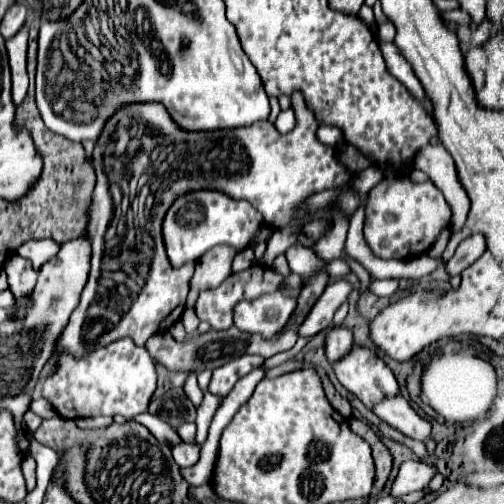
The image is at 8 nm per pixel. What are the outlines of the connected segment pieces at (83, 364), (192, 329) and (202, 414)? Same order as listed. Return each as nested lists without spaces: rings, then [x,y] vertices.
[[[120,338],[80,360],[62,354],[56,374],[46,378],[42,386],[42,396],[62,418],[76,420],[78,416],[122,414],[132,420],[148,408],[148,402],[156,390],[156,370],[154,360],[144,346],[136,346],[130,338]]]
[[[186,308],[183,312],[181,321],[189,335],[194,335],[196,333],[200,320],[194,310],[188,310],[188,308]]]
[[[206,392],[204,394],[204,402],[200,404],[198,408],[198,418],[196,418],[196,426],[198,426],[198,434],[196,434],[196,444],[202,444],[208,436],[208,426],[210,426],[210,420],[214,416],[214,412],[218,410],[218,406],[222,404],[222,396],[216,396],[212,392]]]

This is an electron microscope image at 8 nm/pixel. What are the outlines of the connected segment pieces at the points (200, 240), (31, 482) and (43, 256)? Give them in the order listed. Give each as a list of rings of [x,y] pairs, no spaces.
[[[196,190],[184,194],[172,204],[172,208],[164,218],[162,234],[164,234],[164,244],[170,264],[174,268],[180,268],[186,262],[196,262],[212,246],[218,244],[228,244],[236,252],[246,250],[252,236],[260,230],[260,224],[262,224],[262,216],[250,206],[250,202],[234,200],[222,192]]]
[[[26,456],[22,462],[22,474],[26,480],[26,490],[32,492],[36,486],[36,466],[34,466],[34,460],[30,456]]]
[[[46,238],[46,240],[30,240],[30,242],[24,242],[16,254],[30,260],[32,262],[32,268],[38,272],[40,266],[48,260],[48,258],[54,258],[60,250],[60,244],[52,238]]]

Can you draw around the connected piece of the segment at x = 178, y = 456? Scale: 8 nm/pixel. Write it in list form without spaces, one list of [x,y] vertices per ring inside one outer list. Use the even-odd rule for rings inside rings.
[[[181,442],[172,447],[172,457],[180,467],[190,467],[196,464],[200,457],[201,447],[194,443]]]

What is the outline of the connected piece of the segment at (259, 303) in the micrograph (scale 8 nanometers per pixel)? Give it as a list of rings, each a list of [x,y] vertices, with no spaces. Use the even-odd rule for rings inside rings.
[[[282,292],[266,294],[254,300],[244,300],[234,308],[234,326],[248,334],[272,338],[284,328],[294,308],[296,300]]]

